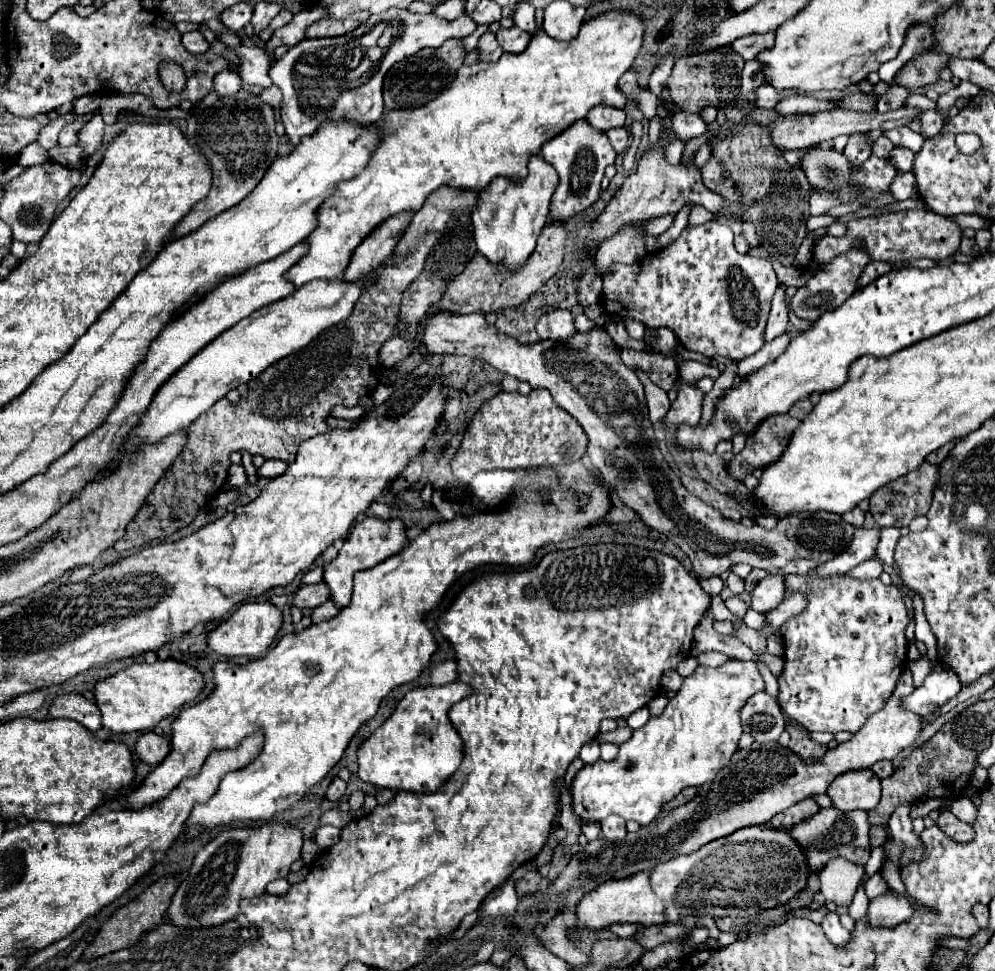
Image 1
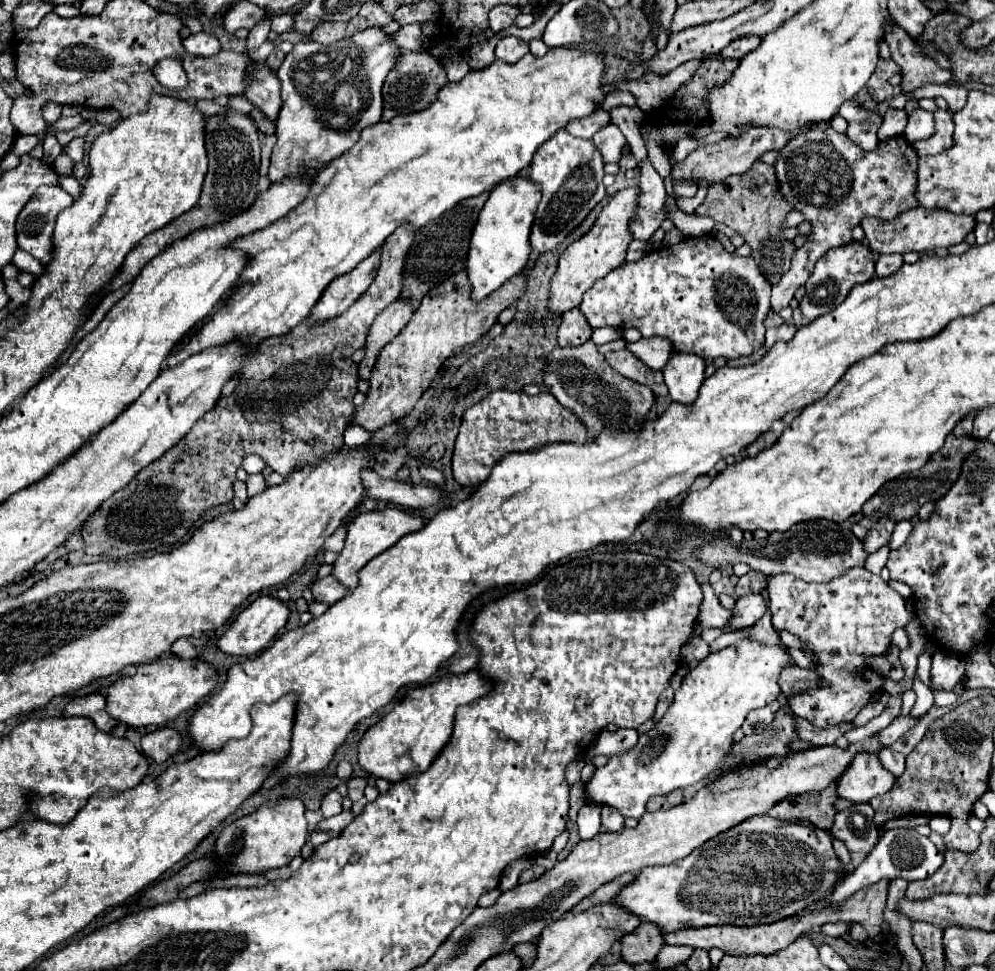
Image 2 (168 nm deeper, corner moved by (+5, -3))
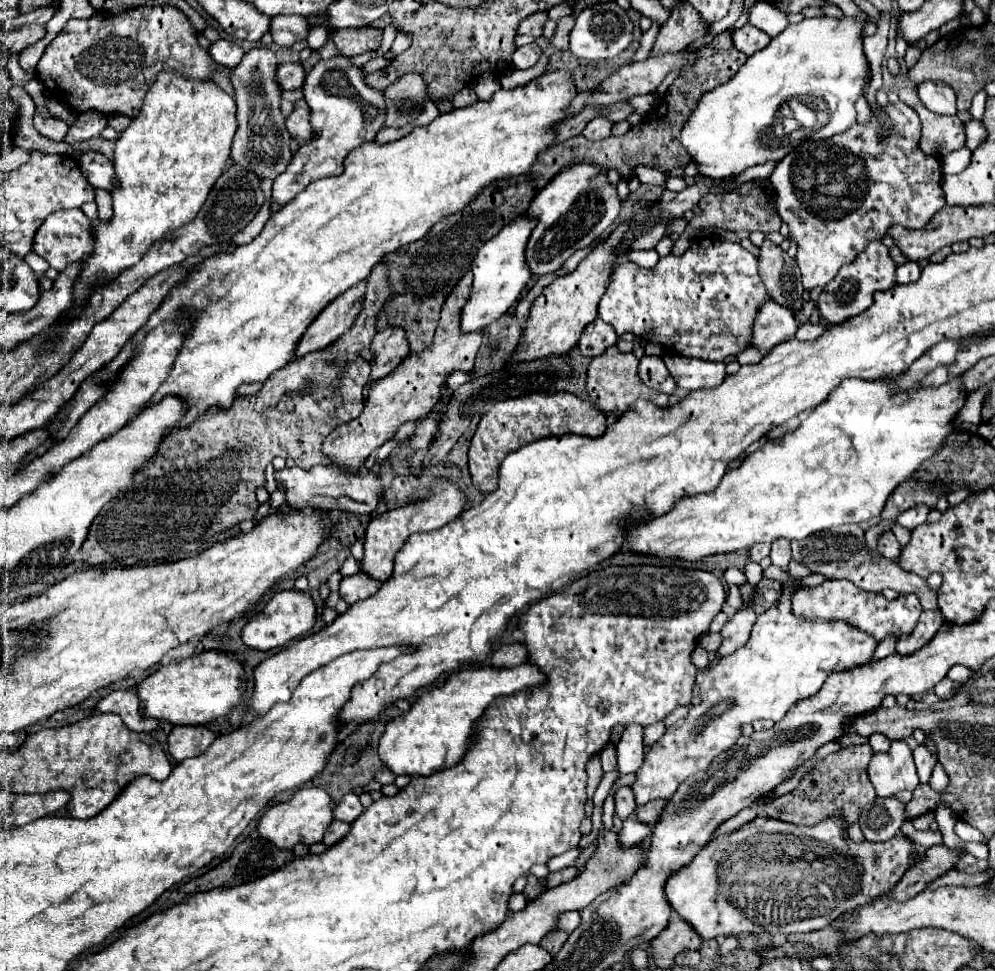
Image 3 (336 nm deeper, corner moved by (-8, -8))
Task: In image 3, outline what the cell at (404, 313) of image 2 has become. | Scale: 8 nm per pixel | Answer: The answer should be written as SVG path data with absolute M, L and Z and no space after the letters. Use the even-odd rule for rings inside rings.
M385 328L377 332L371 344L371 380L379 380L393 372L409 354L409 342L403 328Z

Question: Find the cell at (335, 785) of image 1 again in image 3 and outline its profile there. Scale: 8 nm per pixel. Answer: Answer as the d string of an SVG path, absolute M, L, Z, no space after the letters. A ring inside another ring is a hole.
M349 792L343 796L341 804L335 808L335 820L343 820L343 822L355 822L363 812L363 806L357 798L357 794Z

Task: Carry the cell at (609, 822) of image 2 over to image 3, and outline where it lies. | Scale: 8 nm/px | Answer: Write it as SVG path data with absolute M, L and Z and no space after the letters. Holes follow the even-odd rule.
M619 788L615 792L615 810L621 820L627 820L635 814L635 798L631 788Z

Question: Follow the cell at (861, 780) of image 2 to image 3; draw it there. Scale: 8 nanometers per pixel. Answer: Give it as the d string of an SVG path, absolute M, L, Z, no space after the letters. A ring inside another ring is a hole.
M895 740L889 754L873 754L867 774L879 798L895 796L901 790L913 792L919 786L911 750L903 740Z

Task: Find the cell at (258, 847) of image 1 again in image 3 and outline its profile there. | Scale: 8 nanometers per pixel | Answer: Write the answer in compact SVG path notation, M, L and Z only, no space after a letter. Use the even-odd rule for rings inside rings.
M301 788L293 794L289 802L281 802L265 810L265 814L257 822L257 834L261 840L267 840L277 848L293 850L299 842L307 846L319 844L331 820L333 820L333 810L329 794L323 788Z

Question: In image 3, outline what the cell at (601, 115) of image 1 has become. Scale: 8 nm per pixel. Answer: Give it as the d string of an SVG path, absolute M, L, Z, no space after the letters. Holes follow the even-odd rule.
M597 116L585 126L583 136L587 140L605 140L611 134L611 126L613 126L613 122L607 116Z

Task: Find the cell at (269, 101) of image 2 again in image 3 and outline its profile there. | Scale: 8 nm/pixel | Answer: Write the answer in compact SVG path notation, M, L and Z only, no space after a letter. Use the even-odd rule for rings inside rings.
M305 100L295 102L293 112L285 120L285 126L287 126L291 138L297 140L299 144L311 140L311 124L309 124L309 112L307 112L307 102Z

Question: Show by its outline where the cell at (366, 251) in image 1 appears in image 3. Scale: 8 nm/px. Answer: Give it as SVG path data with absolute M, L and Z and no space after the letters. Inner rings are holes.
M357 284L351 288L351 292L343 292L335 304L329 304L307 328L307 336L303 336L303 344L299 344L299 352L295 352L295 358L301 358L313 350L321 350L329 346L333 340L343 336L359 316L363 308L363 296L367 292L367 284Z

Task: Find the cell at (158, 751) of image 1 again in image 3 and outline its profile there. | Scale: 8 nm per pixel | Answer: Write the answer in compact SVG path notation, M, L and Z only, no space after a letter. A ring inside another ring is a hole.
M173 726L167 744L169 754L175 762L181 762L191 756L199 756L207 750L207 746L215 740L215 734L205 726L191 728L191 726Z

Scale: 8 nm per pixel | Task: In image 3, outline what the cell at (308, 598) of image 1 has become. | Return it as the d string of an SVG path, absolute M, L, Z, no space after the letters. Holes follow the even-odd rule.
M363 572L343 578L341 586L339 586L339 594L347 604L353 604L353 602L359 602L363 598L369 598L375 592L377 592L375 580L371 580L369 576L363 576Z

